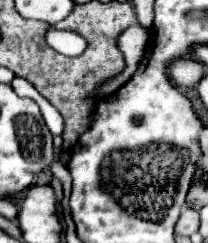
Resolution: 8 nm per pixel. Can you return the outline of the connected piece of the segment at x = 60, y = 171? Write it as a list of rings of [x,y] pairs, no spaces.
[[[54,162],[54,164],[52,164],[52,174],[54,174],[56,178],[60,178],[60,180],[62,180],[62,184],[64,184],[64,194],[68,196],[70,188],[72,188],[72,178],[70,178],[68,168],[66,168],[66,166],[62,166],[60,162]]]

